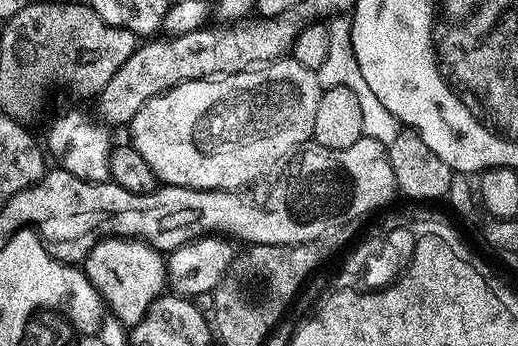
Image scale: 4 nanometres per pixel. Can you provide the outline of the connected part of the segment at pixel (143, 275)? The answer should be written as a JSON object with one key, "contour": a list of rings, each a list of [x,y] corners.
{"contour":[[[133,237],[103,238],[87,252],[87,256],[81,262],[81,268],[104,301],[109,304],[115,317],[125,327],[133,327],[141,323],[151,304],[164,296],[169,285],[164,254],[147,242]]]}

